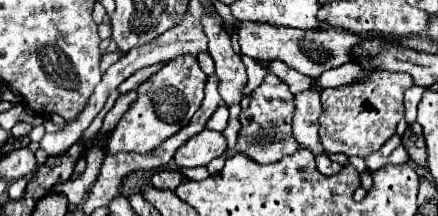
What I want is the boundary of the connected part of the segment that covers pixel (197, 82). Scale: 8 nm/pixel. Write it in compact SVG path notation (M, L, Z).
M186 54L166 62L166 66L158 74L138 86L138 98L110 134L106 152L116 154L124 150L148 154L150 150L154 150L154 146L160 146L166 138L174 136L174 132L186 126L194 112L200 108L204 100L204 84L206 74L200 70L194 56Z

